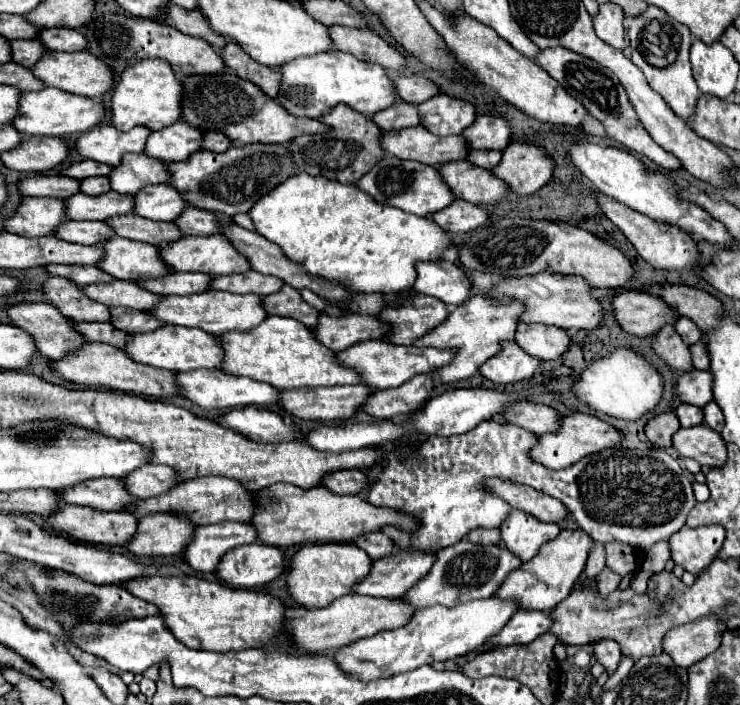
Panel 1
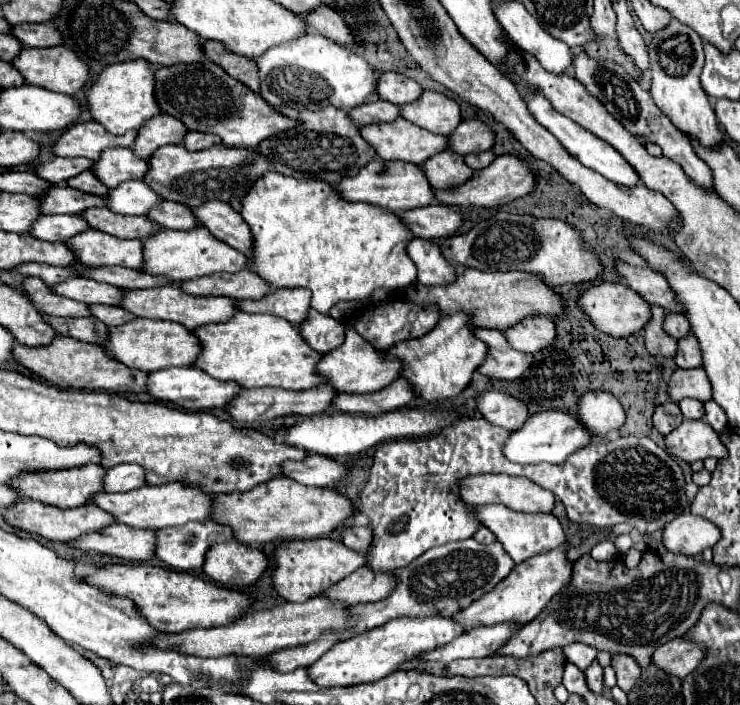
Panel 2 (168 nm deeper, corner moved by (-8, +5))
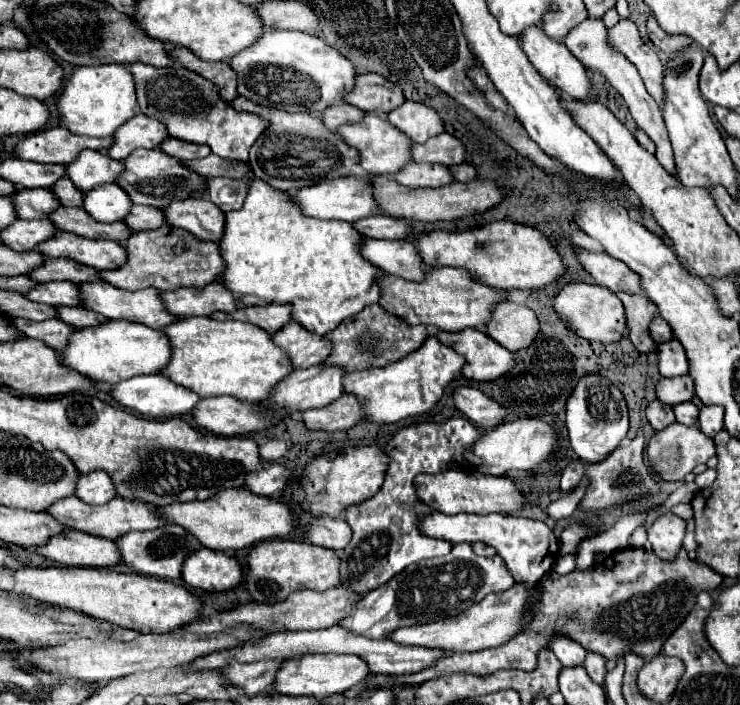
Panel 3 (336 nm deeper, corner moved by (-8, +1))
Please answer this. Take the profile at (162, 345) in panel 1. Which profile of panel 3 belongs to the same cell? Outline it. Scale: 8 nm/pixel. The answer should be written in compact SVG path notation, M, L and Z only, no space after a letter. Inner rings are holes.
M107 320L105 324L77 328L61 352L63 366L79 372L93 382L117 384L139 374L157 374L171 358L171 348L163 332L129 320Z

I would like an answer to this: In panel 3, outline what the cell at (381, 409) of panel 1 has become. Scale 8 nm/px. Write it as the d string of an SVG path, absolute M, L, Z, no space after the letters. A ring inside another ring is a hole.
M345 394L341 396L341 400L335 400L325 408L313 408L303 412L301 420L309 430L347 430L363 420L363 410L357 398Z

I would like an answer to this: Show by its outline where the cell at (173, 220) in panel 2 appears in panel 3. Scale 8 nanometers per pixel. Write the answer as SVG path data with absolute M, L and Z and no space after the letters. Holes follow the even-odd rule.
M135 206L133 210L129 210L129 216L125 216L123 220L133 232L141 232L141 230L155 230L159 226L165 224L163 212L157 208L149 208L149 206Z

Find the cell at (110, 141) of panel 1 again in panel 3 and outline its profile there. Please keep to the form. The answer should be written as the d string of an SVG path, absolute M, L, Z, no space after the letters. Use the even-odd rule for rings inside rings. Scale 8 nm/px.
M55 126L45 128L33 134L27 134L17 146L15 156L21 160L33 162L47 162L47 164L69 164L77 158L77 154L85 148L91 150L107 150L111 146L111 138L89 138L89 136L75 136L67 132L67 128Z

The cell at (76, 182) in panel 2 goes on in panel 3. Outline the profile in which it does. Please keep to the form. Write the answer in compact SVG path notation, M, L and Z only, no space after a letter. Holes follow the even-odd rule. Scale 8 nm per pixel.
M61 178L57 180L57 184L53 184L53 188L49 188L57 200L63 206L81 206L83 204L83 192L73 188L73 182L69 178Z

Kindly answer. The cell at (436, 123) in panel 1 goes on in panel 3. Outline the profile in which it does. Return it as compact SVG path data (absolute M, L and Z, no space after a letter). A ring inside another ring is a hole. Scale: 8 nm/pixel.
M403 102L399 108L387 114L387 120L415 144L425 144L429 138L443 132L439 114L419 102Z

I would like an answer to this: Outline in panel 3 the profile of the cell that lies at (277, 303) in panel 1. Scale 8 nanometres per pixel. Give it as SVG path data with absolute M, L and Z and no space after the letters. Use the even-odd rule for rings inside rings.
M269 304L269 306L247 306L239 308L231 314L215 312L211 318L215 320L239 320L239 322L249 322L253 326L259 326L261 330L275 334L283 324L291 320L291 306L285 304Z

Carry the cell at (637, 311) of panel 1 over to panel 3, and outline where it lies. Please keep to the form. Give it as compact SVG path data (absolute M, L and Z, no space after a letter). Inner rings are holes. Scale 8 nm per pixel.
M585 282L565 284L557 294L553 308L557 316L561 316L561 320L565 320L565 324L569 324L569 328L573 328L573 332L577 332L577 336L585 340L595 340L603 344L617 342L623 338L627 328L621 300L611 290L601 288L597 284L585 284Z

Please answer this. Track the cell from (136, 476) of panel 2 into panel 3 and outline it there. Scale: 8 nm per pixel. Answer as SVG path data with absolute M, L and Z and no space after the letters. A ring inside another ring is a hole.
M89 472L77 478L75 496L85 504L105 504L115 498L115 488L105 472Z

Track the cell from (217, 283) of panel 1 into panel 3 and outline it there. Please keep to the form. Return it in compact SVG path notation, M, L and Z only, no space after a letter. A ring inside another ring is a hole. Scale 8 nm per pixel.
M211 282L205 288L177 288L159 294L165 310L177 318L209 316L213 312L233 312L237 302L219 282Z

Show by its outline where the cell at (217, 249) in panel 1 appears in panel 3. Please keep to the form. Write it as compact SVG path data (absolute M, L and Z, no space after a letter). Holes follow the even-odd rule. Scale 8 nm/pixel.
M163 224L157 230L133 232L123 248L127 252L127 262L117 270L101 270L101 280L123 290L205 288L221 276L221 268L225 270L225 262L221 260L219 246L215 242L203 242L187 230L169 224Z

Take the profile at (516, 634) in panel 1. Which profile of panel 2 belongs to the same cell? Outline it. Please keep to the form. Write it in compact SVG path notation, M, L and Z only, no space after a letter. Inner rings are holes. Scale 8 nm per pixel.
M501 622L493 626L477 626L471 632L455 638L451 644L437 648L433 652L423 654L425 660L439 660L439 662L453 662L457 658L487 658L495 654L503 644L507 644L513 634L521 626L517 622Z

